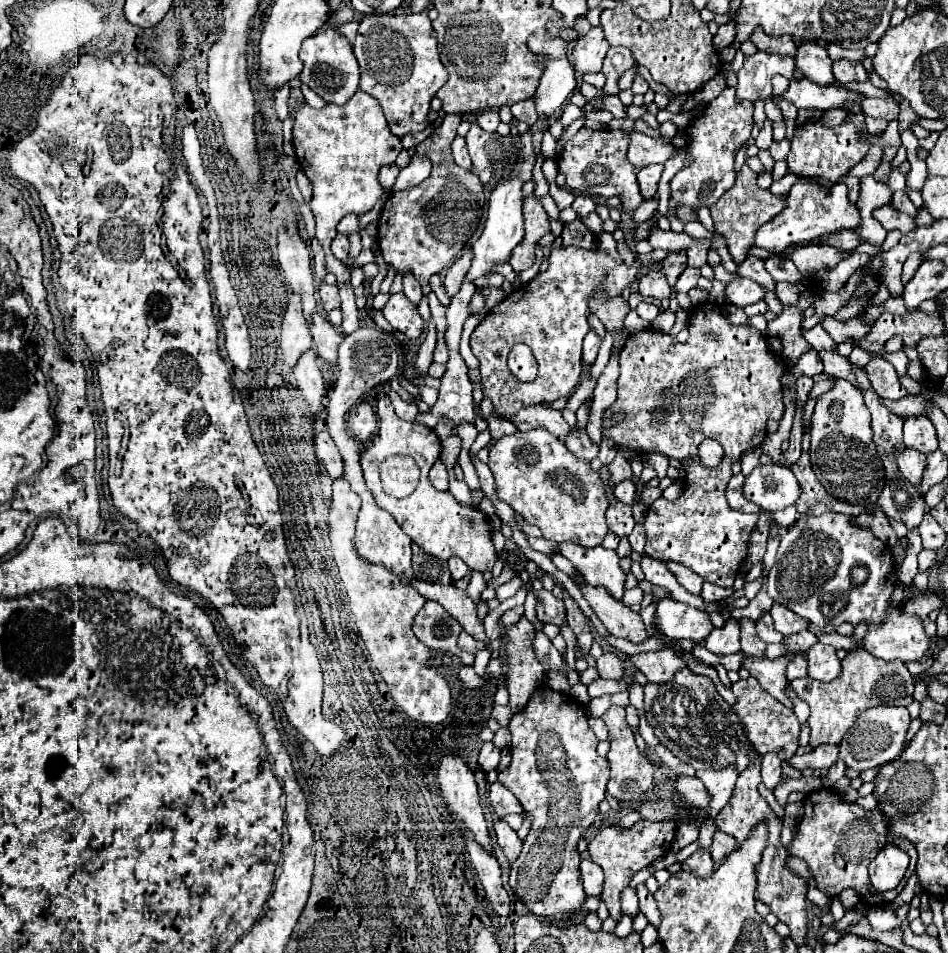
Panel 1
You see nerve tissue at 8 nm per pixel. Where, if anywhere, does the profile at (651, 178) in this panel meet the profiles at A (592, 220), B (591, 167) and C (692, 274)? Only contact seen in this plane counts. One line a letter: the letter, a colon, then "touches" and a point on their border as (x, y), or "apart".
A: apart
B: touches (638, 186)
C: apart

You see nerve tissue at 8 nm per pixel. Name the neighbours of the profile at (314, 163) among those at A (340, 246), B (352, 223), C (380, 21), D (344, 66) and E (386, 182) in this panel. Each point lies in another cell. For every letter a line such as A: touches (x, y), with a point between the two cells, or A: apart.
A: touches (332, 251)
B: touches (344, 216)
C: touches (382, 111)
D: touches (346, 101)
E: touches (377, 174)

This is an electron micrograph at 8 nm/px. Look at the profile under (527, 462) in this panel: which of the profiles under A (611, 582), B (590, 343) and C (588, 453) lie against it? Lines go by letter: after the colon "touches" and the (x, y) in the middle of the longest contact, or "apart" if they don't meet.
A: touches (580, 543)
B: apart
C: touches (571, 452)

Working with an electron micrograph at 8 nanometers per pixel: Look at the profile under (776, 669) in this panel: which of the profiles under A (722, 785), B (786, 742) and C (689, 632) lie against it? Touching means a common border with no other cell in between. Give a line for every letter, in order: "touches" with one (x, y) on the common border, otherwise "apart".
A: apart
B: touches (770, 693)
C: apart

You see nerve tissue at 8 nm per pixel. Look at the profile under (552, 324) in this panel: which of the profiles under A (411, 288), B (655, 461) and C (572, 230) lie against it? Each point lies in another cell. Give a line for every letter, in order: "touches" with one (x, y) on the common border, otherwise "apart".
A: apart
B: apart
C: touches (580, 246)

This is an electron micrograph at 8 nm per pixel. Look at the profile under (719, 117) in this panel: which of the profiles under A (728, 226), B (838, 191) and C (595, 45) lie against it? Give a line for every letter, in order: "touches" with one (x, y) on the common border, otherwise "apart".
A: touches (725, 190)
B: apart
C: apart

